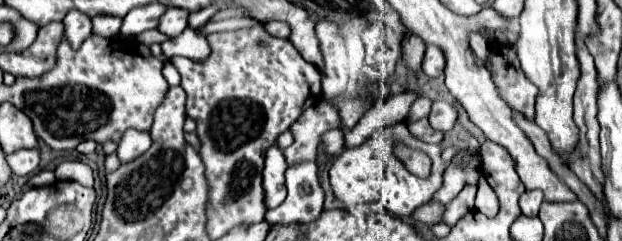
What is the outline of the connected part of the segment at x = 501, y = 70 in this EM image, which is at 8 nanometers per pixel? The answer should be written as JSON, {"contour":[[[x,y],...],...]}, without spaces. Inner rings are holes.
{"contour":[[[492,44],[492,80],[500,92],[500,96],[508,102],[512,110],[524,112],[526,118],[534,120],[534,98],[536,98],[536,86],[526,80],[526,76],[520,70],[516,52],[506,46]]]}

